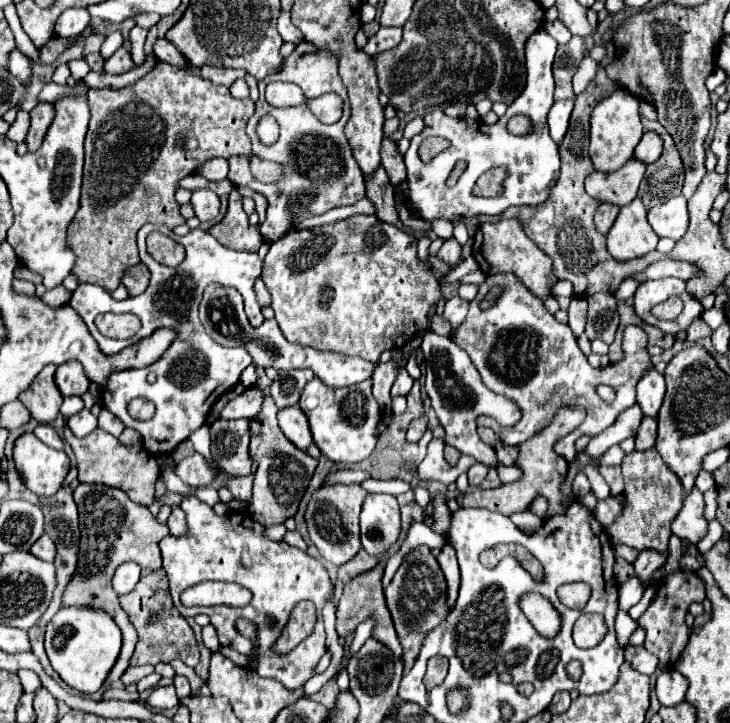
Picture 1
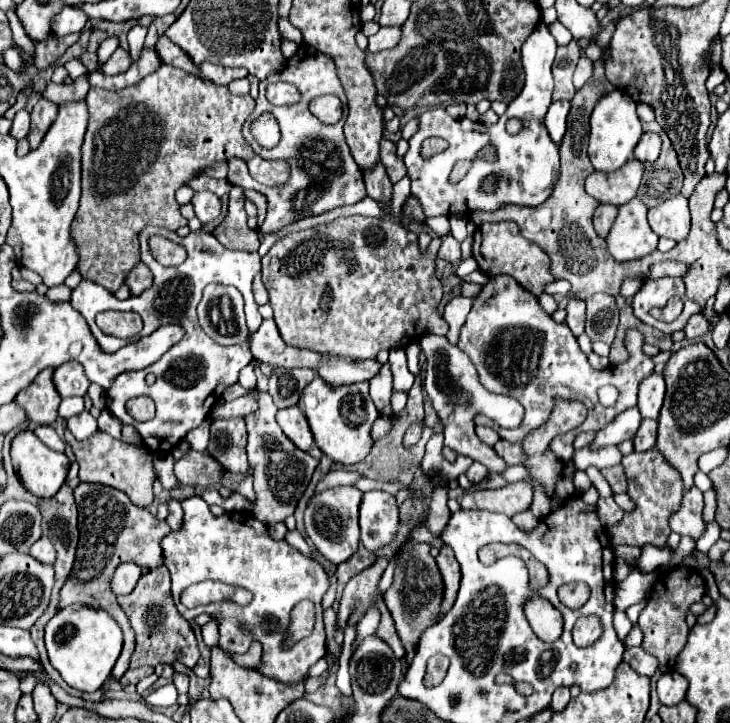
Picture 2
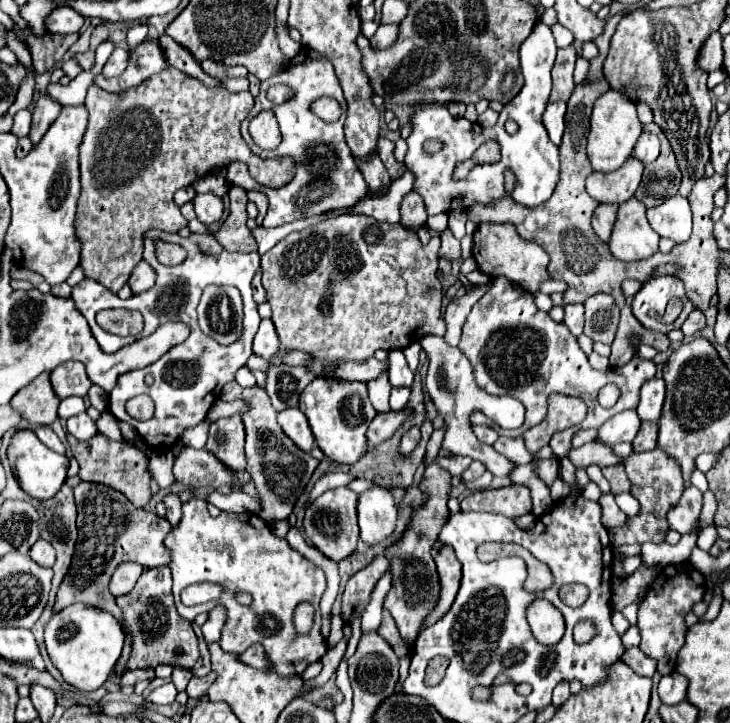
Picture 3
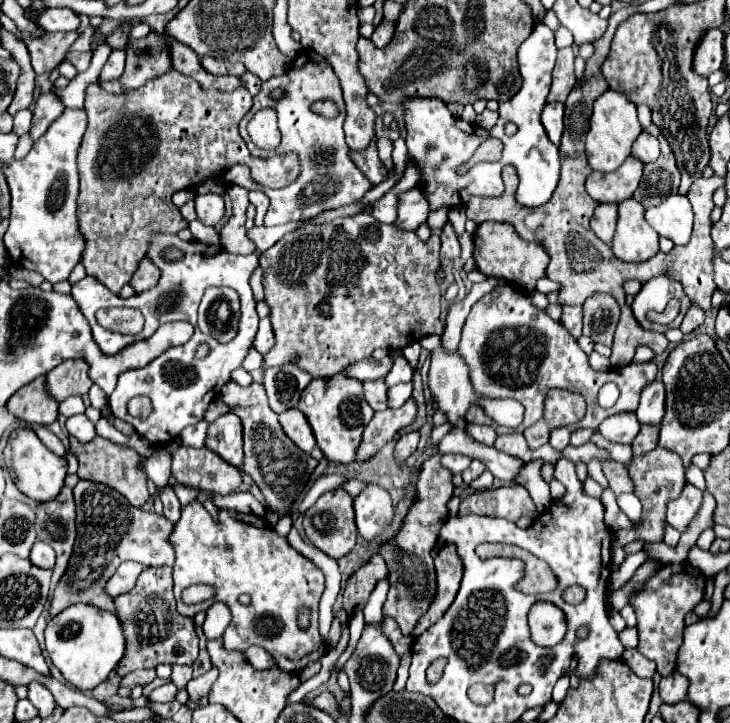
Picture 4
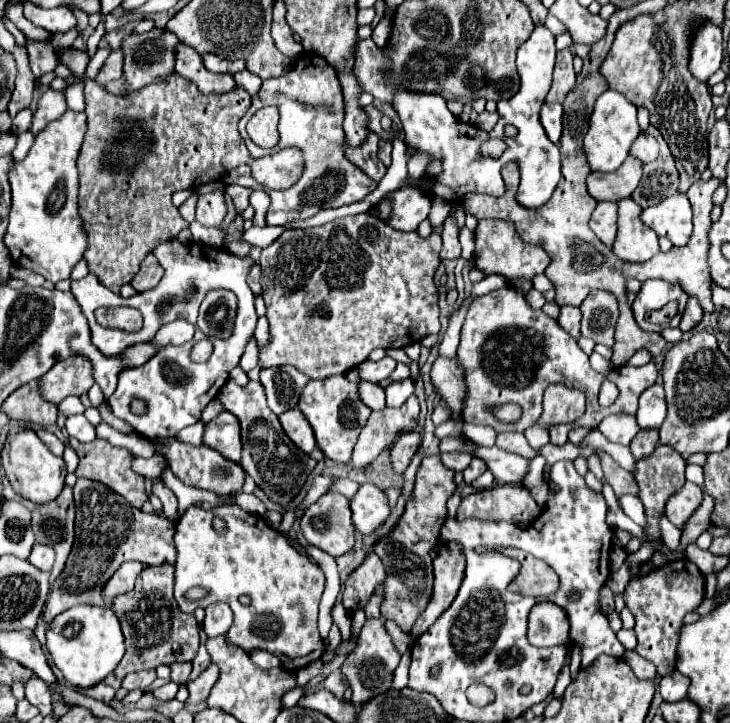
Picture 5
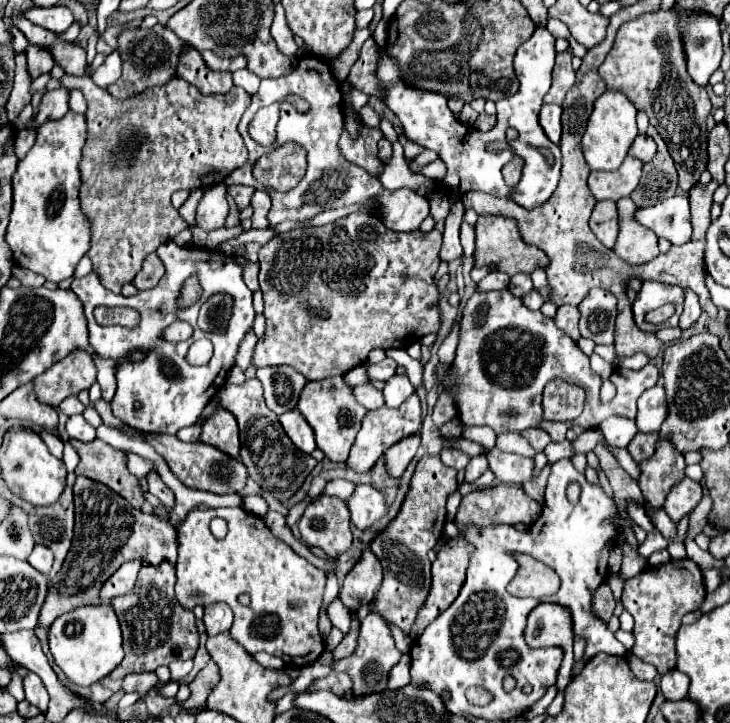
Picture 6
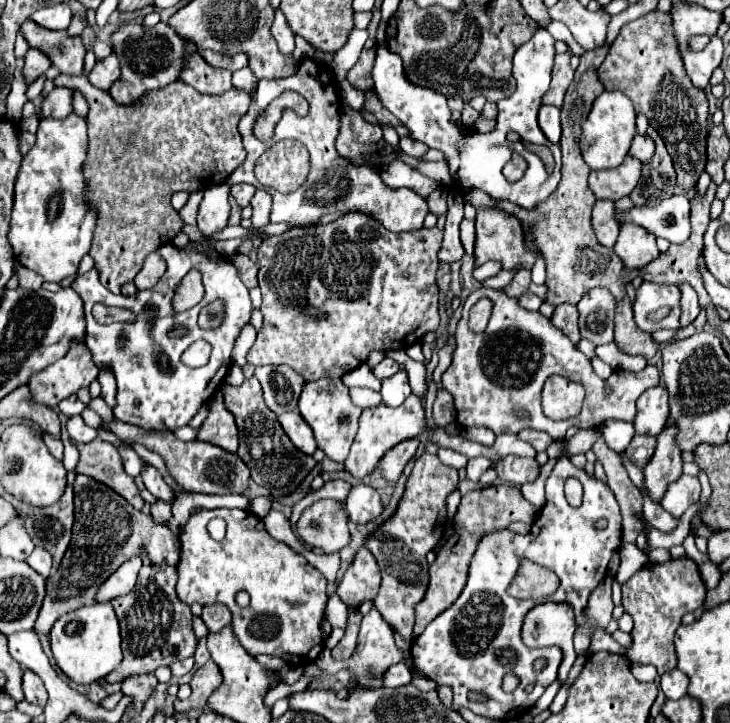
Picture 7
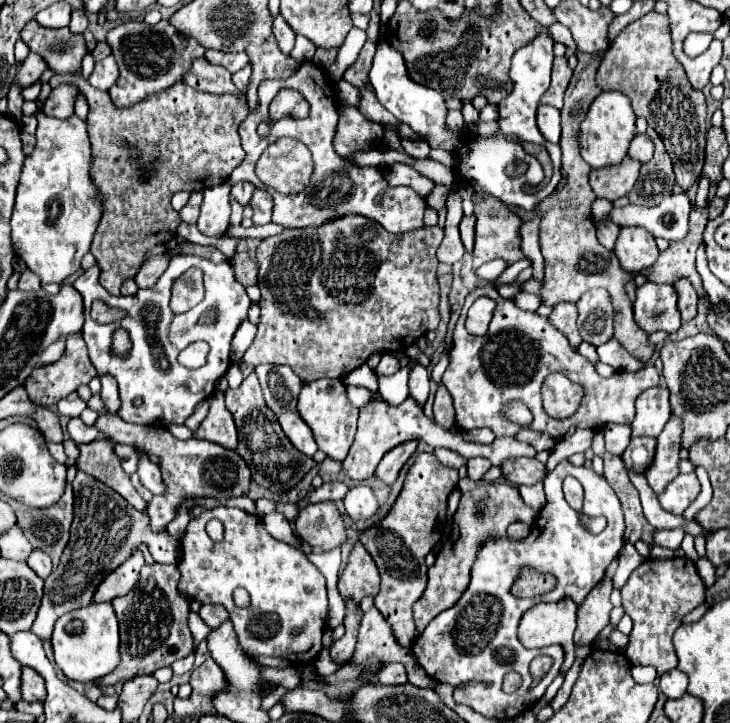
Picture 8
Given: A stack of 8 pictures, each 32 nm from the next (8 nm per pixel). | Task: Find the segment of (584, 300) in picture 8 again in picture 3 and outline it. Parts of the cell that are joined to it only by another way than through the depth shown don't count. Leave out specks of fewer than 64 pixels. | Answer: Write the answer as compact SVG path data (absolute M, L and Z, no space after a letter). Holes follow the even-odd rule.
M594 294L584 302L586 308L586 326L584 334L594 342L612 344L614 332L618 326L620 310L610 294Z

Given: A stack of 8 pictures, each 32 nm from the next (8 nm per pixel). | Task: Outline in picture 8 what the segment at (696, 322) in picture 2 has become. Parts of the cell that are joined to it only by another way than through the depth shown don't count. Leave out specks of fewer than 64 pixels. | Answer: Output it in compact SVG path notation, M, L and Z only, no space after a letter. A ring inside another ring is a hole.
M680 278L674 282L674 288L678 292L678 310L682 314L682 322L694 318L696 314L696 300L698 300L698 294L692 286L692 282L688 278Z

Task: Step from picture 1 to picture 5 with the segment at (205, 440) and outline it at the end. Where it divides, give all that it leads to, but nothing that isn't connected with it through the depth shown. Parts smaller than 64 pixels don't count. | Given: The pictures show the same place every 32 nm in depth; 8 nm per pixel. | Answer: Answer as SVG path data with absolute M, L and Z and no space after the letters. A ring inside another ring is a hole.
M198 422L196 426L188 426L184 430L178 432L178 440L180 442L188 442L188 444L202 444L202 432L204 432L204 422Z

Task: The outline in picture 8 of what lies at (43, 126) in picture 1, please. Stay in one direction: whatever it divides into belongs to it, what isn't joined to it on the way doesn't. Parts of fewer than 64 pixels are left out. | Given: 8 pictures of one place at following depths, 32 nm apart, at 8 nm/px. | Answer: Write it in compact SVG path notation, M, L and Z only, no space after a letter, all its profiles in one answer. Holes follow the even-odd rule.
M60 84L58 88L54 88L48 96L48 100L42 104L42 110L46 116L54 116L54 118L68 118L74 114L74 102L78 98L78 88L76 84Z

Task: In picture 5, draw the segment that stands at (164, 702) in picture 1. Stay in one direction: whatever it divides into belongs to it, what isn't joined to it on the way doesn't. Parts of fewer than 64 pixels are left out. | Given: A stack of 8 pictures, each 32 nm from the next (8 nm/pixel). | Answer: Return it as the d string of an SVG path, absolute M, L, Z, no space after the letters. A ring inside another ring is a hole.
M166 682L162 688L156 688L154 690L154 696L160 698L160 700L172 700L178 692L178 684L176 682Z

